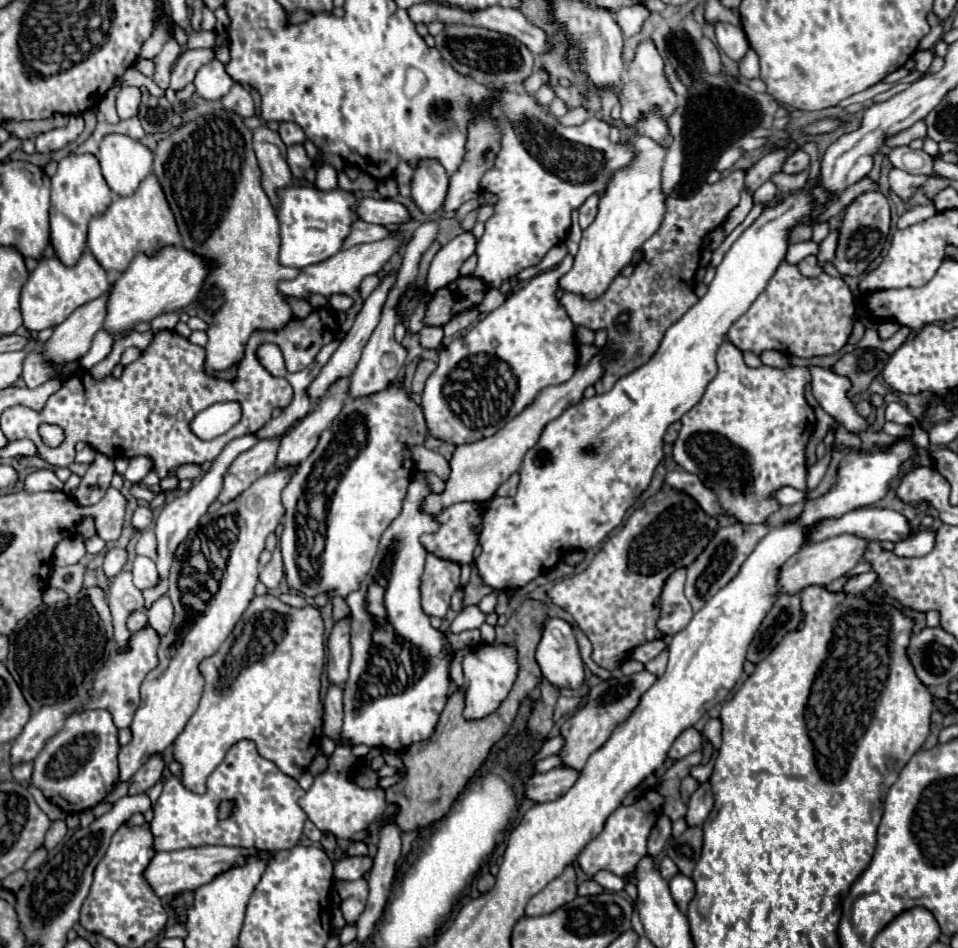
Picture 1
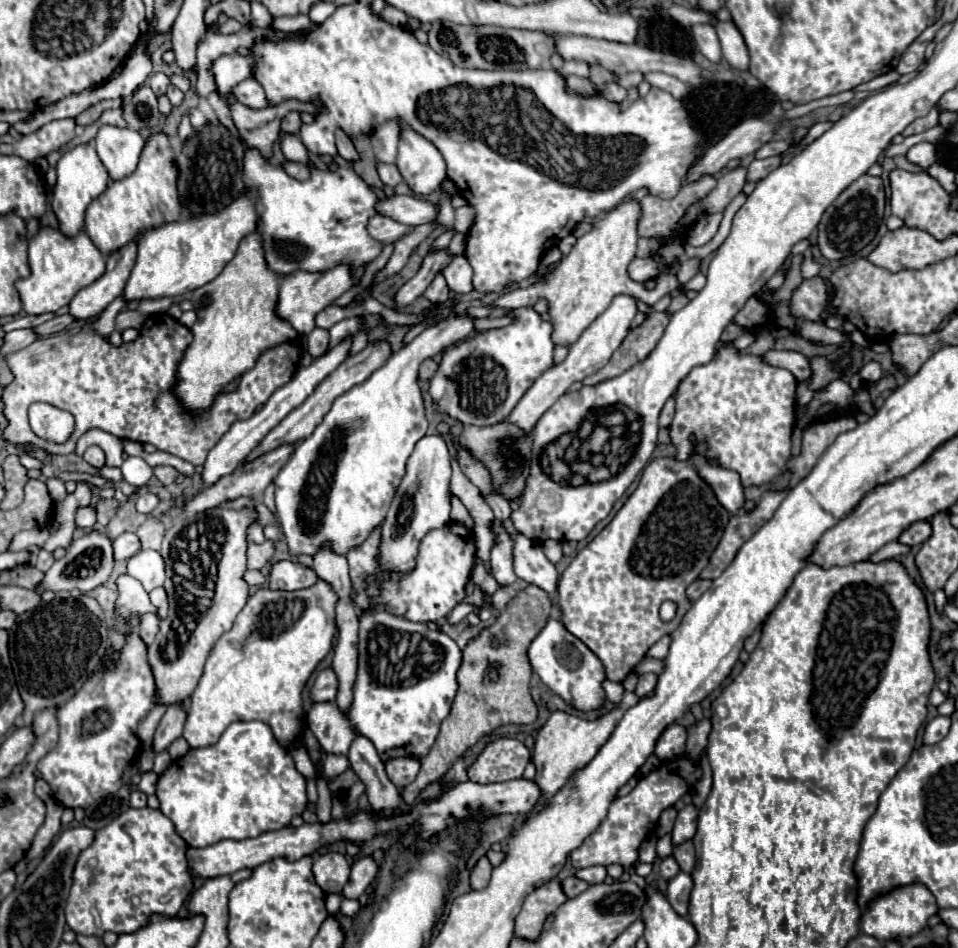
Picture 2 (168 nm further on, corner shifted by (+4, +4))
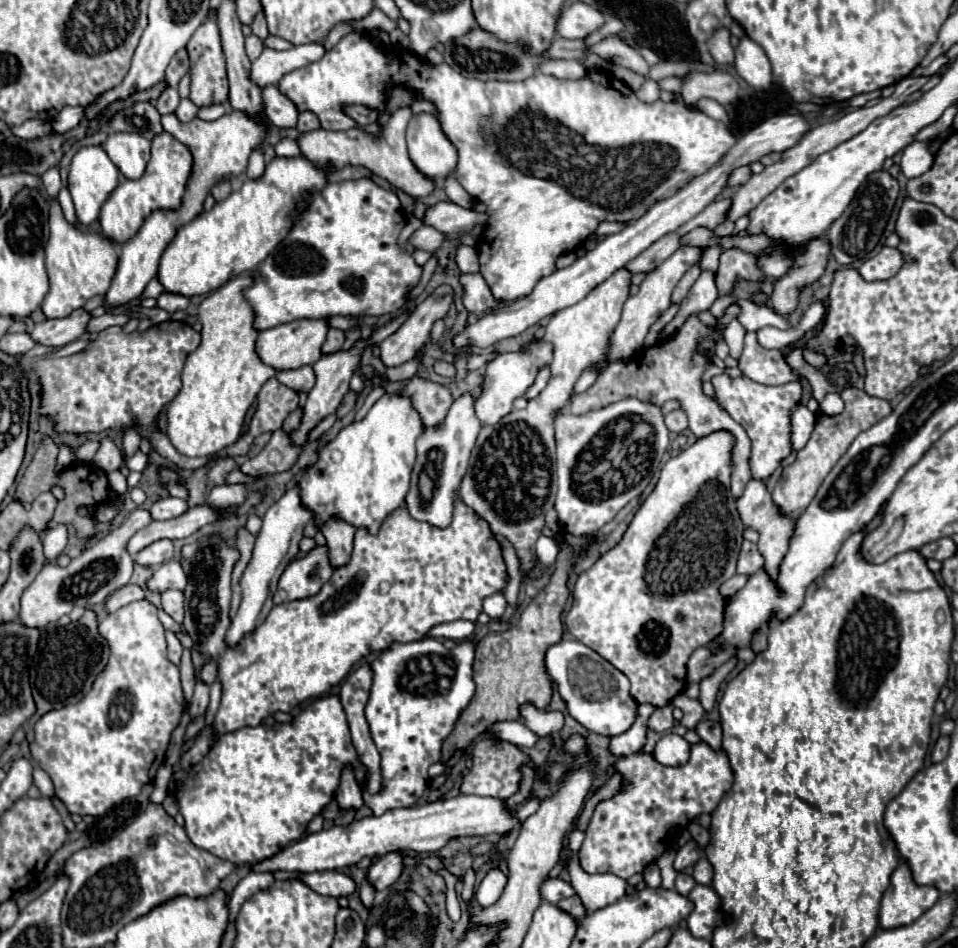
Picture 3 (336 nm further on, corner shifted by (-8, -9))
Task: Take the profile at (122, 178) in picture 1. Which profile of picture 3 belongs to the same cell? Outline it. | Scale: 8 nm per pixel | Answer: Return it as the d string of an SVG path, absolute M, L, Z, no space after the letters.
M112 133L102 147L124 177L142 177L150 159L150 141L146 137L138 133Z

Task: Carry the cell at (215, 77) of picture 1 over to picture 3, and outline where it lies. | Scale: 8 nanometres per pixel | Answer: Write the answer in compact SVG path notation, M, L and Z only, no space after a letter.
M306 43L306 45L298 45L292 47L288 51L276 51L276 49L264 49L262 55L252 63L252 71L250 77L260 85L276 85L282 75L306 67L312 61L322 59L322 55L326 53L322 43Z

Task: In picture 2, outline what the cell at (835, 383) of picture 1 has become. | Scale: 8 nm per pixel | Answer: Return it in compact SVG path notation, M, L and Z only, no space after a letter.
M770 350L764 354L764 360L768 364L774 364L774 366L780 366L780 368L786 368L794 374L796 380L804 382L804 380L810 380L812 376L812 366L808 362L808 358L800 352L778 352L778 350Z

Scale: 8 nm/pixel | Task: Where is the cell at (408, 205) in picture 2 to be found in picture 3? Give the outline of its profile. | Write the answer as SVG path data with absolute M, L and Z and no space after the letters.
M452 201L438 203L426 211L424 223L436 227L442 233L460 233L460 241L464 245L476 245L476 237L472 229L476 225L486 223L488 213L478 213L474 209L464 209Z

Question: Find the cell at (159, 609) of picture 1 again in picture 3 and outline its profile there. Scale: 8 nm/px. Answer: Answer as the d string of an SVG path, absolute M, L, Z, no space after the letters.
M166 589L162 593L162 609L182 623L184 617L184 593L178 589Z

